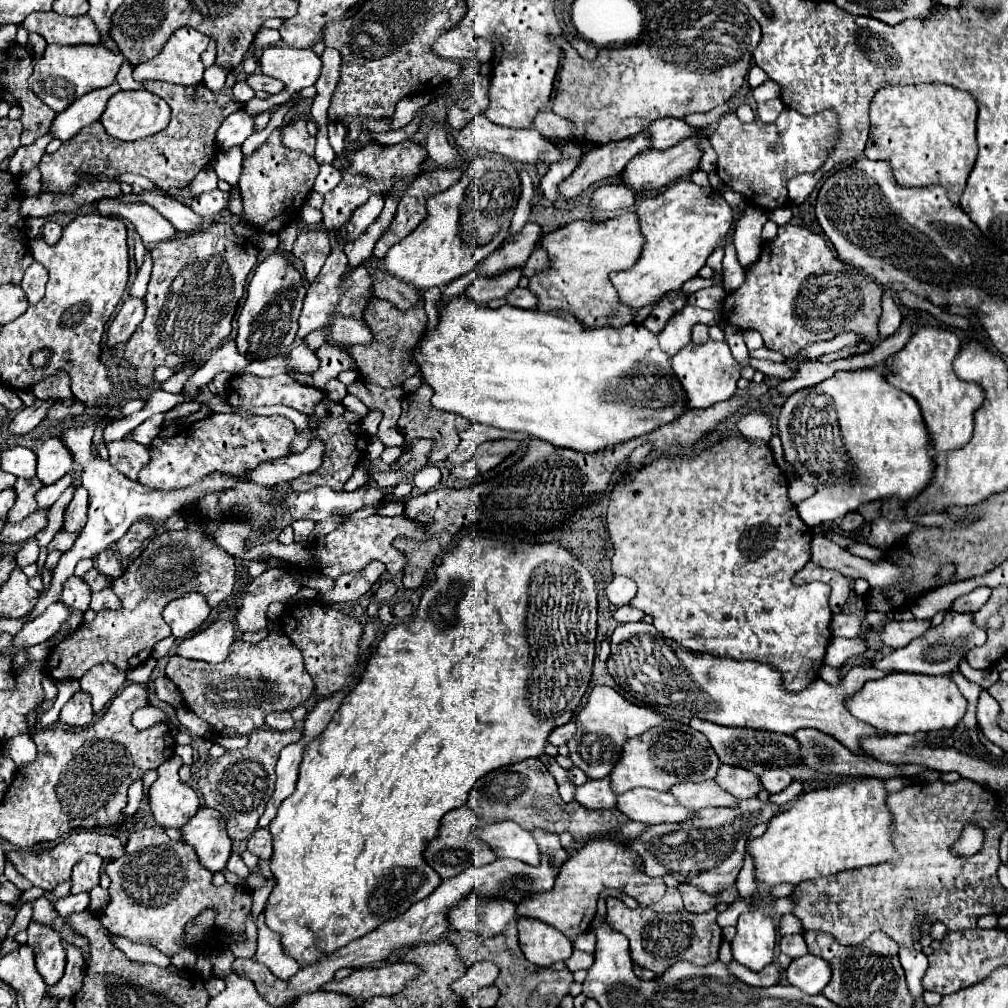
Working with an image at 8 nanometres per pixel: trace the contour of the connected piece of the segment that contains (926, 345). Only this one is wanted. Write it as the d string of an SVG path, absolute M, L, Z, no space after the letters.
M919 325L909 343L885 361L885 379L893 387L913 395L919 403L935 451L951 451L969 443L975 425L973 415L985 401L983 389L977 383L961 381L953 371L953 359L959 355L961 345L957 333L951 329Z

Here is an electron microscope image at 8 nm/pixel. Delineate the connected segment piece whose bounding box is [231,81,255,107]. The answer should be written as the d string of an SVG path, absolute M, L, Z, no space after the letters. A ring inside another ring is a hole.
M239 81L235 87L233 87L233 97L235 97L235 101L239 103L239 105L247 105L247 101L251 101L253 97L255 97L255 91L251 89L251 87L247 87L243 81Z

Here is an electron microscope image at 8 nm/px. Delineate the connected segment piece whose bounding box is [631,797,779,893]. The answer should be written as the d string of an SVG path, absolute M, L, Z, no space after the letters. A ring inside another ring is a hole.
M757 797L753 799L743 799L739 801L739 807L727 809L727 807L709 807L701 809L693 821L687 823L677 823L677 825L651 825L637 841L631 843L631 849L641 853L644 864L644 873L649 877L663 877L667 873L673 875L679 883L693 883L701 887L705 893L717 893L729 885L735 885L737 873L743 867L743 855L745 855L745 837L749 831L759 825L767 823L773 815L779 813L779 807L773 805L771 801L759 803Z

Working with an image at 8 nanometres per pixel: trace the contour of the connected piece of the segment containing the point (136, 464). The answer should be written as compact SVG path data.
M113 441L107 445L109 449L109 463L113 463L115 469L123 471L125 477L135 479L139 475L139 469L149 463L149 451L145 445L135 441Z

